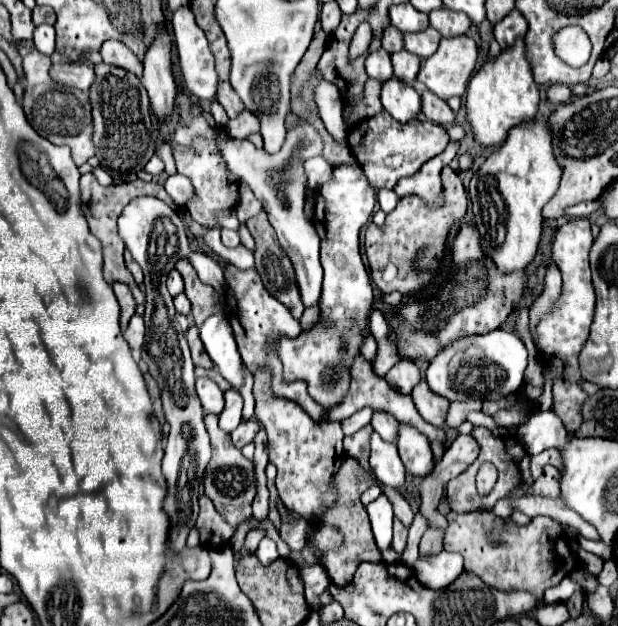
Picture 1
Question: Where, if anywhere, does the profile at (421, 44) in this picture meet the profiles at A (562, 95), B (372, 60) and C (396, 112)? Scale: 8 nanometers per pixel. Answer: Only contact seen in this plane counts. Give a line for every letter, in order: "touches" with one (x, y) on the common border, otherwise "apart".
A: apart
B: apart
C: apart

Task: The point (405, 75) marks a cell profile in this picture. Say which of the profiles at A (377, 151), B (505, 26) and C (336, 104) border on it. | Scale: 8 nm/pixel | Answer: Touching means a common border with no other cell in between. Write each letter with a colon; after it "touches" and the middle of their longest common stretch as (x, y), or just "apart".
A: apart
B: apart
C: apart

